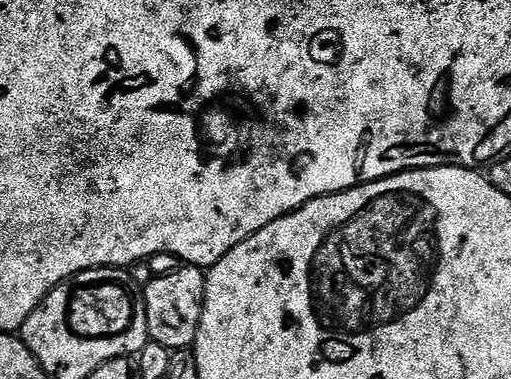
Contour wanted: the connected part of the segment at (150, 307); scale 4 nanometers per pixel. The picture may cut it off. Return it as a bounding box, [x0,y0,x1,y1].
[143,265,206,352]

